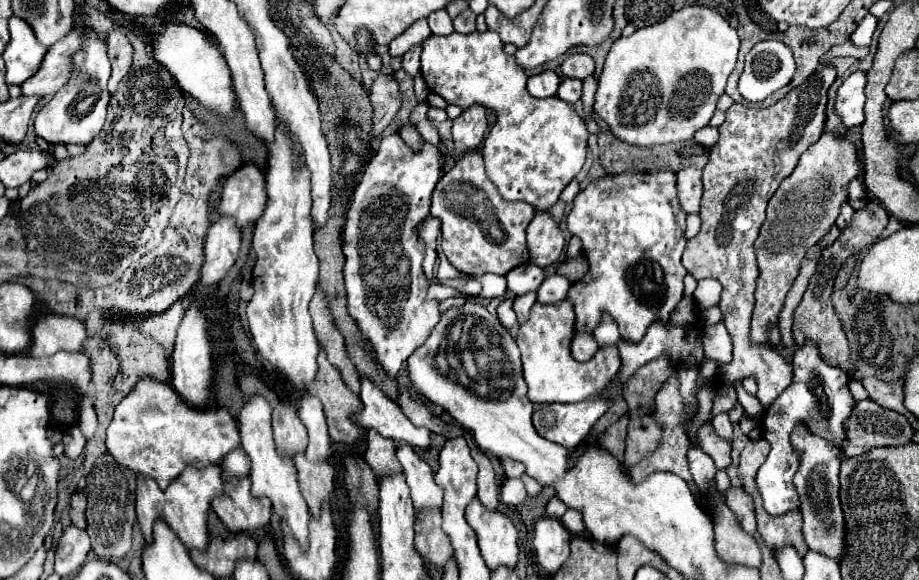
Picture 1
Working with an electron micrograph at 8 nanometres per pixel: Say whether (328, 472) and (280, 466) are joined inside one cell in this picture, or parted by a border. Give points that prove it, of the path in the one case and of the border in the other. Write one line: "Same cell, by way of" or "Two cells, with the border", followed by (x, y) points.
Two cells, with the border (292, 459), (294, 467), (297, 469), (298, 485), (308, 504), (311, 516)

